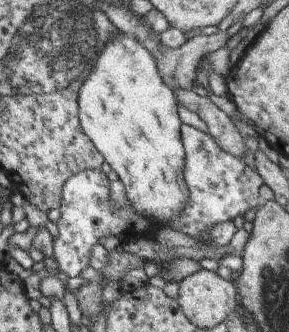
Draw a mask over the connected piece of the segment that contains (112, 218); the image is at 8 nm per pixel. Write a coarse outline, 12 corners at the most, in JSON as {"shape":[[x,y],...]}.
{"shape":[[86,169],[62,187],[52,238],[75,277],[103,235],[143,236],[156,222],[108,203],[109,177]]}

